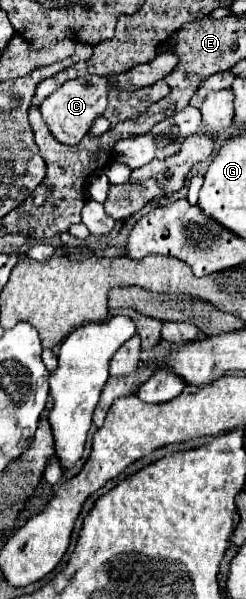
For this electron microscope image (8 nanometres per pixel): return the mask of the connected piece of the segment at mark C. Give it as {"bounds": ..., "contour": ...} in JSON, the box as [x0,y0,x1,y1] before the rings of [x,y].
{"bounds":[40,75,108,145],"contour":[[[84,75],[84,77],[78,77],[74,81],[66,81],[64,85],[60,85],[60,89],[56,89],[40,105],[44,123],[48,125],[48,129],[52,131],[52,135],[60,143],[64,143],[64,145],[76,145],[88,133],[92,121],[104,113],[104,109],[106,109],[106,95],[108,95],[106,77]]]}

